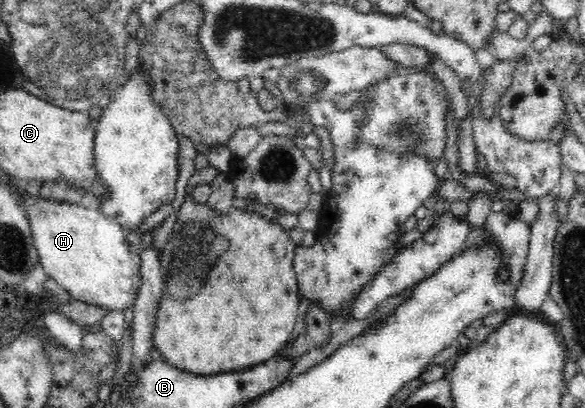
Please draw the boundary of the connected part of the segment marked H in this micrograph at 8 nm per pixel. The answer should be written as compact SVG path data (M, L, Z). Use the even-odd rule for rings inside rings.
M22 191L25 200L24 211L29 219L30 229L39 262L49 278L56 280L70 295L71 300L89 302L89 305L103 307L105 314L124 311L135 306L140 289L140 249L126 239L126 231L119 224L107 218L99 209L88 209L75 203L57 202L43 199L41 195L29 195Z

